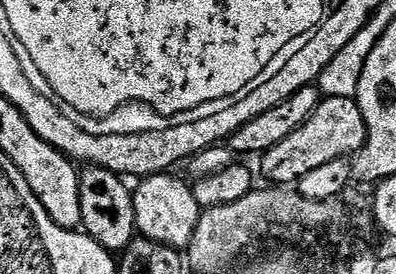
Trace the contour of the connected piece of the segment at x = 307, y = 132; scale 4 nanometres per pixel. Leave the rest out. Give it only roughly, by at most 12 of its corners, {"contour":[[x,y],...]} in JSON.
{"contour":[[323,98],[261,156],[274,185],[353,156],[366,144],[357,98]]}

